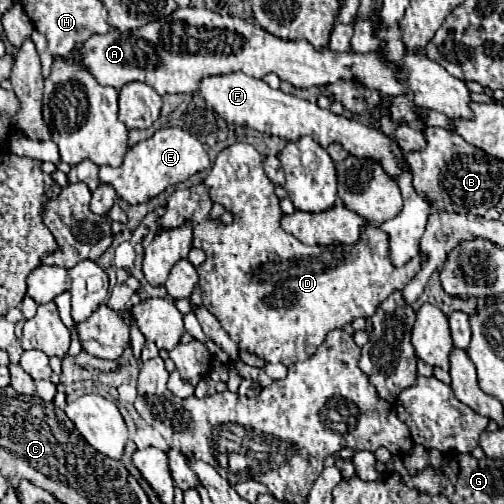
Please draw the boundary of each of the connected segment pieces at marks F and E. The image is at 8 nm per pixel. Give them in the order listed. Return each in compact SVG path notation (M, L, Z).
M231 72L225 76L207 76L201 80L197 94L201 94L207 106L213 112L217 112L225 122L249 126L259 132L267 132L285 140L313 136L313 140L317 140L323 148L327 148L331 142L339 142L353 156L369 156L381 162L385 172L389 172L389 176L393 178L397 178L397 172L401 172L397 168L397 150L393 148L393 142L387 136L381 136L381 132L377 132L375 128L365 126L357 120L347 120L345 116L337 116L331 110L323 110L317 104L301 100L293 94L273 90L263 80L245 76L243 72Z
M161 128L151 138L131 146L121 166L101 166L99 182L113 186L117 196L129 204L143 204L205 168L209 168L209 156L197 138L181 128Z

